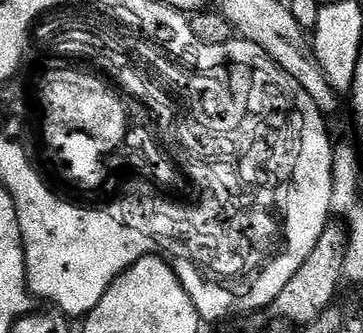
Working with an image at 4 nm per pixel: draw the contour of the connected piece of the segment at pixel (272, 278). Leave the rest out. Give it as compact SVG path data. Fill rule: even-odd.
M300 90L298 98L301 100L300 109L304 110L304 156L300 156L300 168L294 169L294 186L287 189L292 195L290 210L288 211L288 228L284 235L282 251L273 261L263 265L264 273L253 279L254 296L265 306L270 306L282 294L286 282L294 278L298 266L306 262L306 258L314 250L318 238L322 238L322 230L330 222L330 186L332 185L332 171L334 158L332 157L333 137L328 137L328 128L324 125L325 117L310 98L310 94Z

